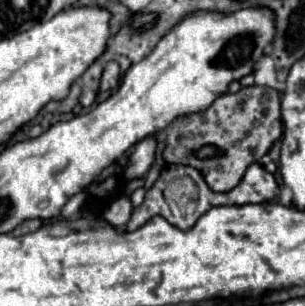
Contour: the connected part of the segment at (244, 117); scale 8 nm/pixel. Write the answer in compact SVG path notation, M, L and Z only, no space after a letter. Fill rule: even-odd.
M248 86L248 88L240 88L240 92L236 94L222 94L220 98L214 100L214 104L200 112L200 114L186 114L176 118L166 130L166 146L162 150L162 158L166 164L186 164L196 168L206 184L214 190L214 192L228 192L232 190L244 176L246 168L254 162L258 162L270 148L272 144L282 136L282 116L280 116L280 94L274 88L266 88L266 86ZM178 148L184 148L184 156L178 156Z

